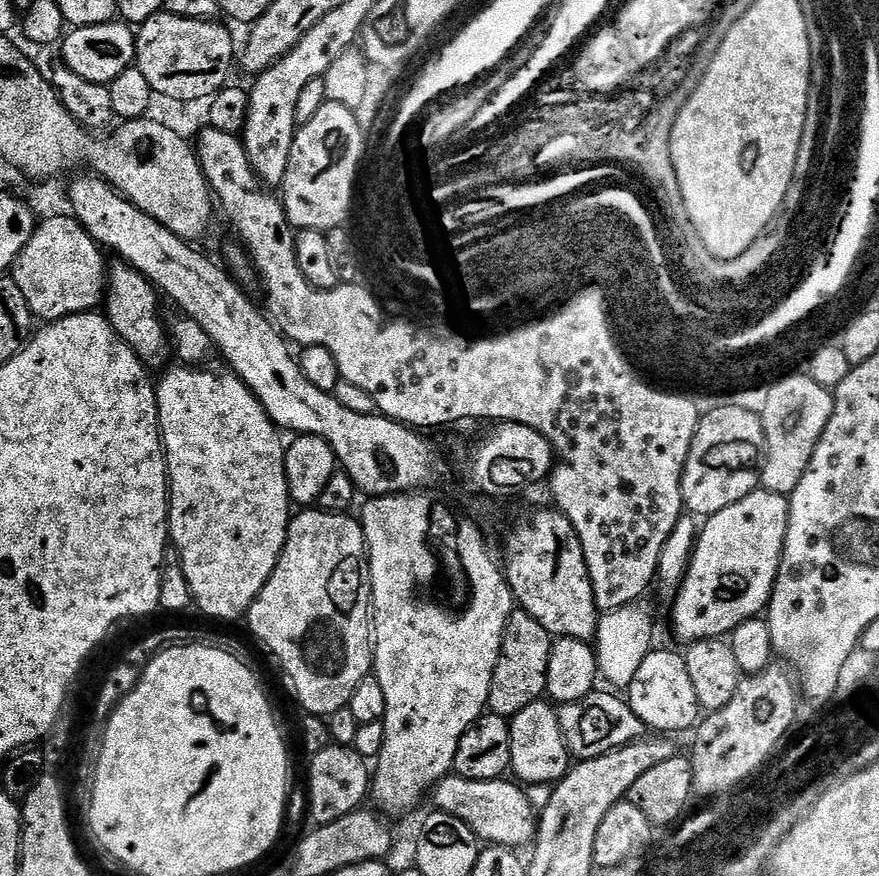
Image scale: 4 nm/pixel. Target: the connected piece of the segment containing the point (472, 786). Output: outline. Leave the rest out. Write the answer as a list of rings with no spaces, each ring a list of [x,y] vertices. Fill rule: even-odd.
[[[449,774],[436,785],[435,796],[435,807],[439,811],[457,816],[462,822],[466,822],[472,833],[489,845],[520,850],[523,844],[531,845],[535,841],[538,831],[537,809],[528,800],[527,791],[511,779],[478,782]]]

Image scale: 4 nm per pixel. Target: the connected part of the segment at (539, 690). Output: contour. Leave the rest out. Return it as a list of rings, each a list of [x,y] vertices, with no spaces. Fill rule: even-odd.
[[[523,610],[512,611],[506,622],[500,657],[494,666],[490,682],[487,711],[491,715],[514,717],[547,693],[550,650],[553,643],[553,636],[546,630],[546,626],[542,626],[542,622],[538,622]]]

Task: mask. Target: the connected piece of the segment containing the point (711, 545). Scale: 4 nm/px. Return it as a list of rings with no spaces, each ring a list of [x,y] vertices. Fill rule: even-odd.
[[[759,488],[734,506],[707,517],[697,536],[696,550],[688,573],[674,596],[676,605],[672,608],[672,628],[678,639],[695,642],[727,637],[742,622],[757,619],[767,609],[772,599],[772,588],[776,585],[776,576],[780,572],[780,560],[784,556],[789,506],[787,497]]]

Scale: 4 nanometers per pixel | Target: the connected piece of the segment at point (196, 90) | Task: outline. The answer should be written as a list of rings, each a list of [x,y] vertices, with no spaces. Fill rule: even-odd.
[[[161,10],[139,25],[134,64],[145,75],[153,92],[180,100],[206,99],[229,83],[228,71],[232,64],[234,68],[237,52],[231,34],[220,22],[178,18]]]

